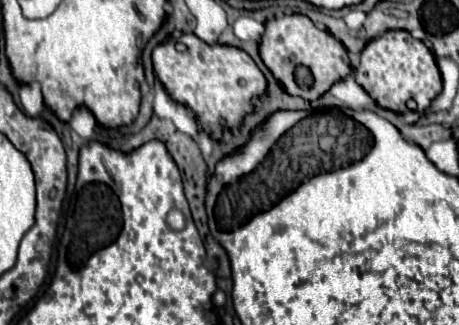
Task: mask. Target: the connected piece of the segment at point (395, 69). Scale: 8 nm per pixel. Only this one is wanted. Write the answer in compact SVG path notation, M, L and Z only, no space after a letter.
M386 31L384 35L368 41L360 53L360 65L354 69L354 79L382 109L390 109L396 113L408 111L408 99L414 99L418 103L418 113L424 113L442 89L434 55L408 31Z

